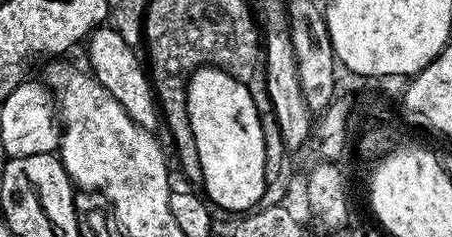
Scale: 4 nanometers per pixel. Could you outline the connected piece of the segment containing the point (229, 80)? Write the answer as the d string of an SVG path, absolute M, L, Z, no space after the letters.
M217 67L197 68L189 77L187 113L201 166L201 183L203 188L205 187L204 198L214 208L222 207L225 211L241 211L237 213L252 212L258 206L260 198L263 197L267 182L267 168L265 166L266 146L261 128L261 112L255 109L255 101L249 92L248 82L236 79L233 75L229 75Z

